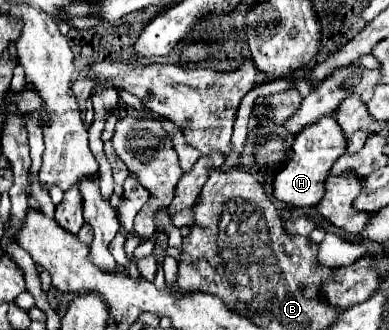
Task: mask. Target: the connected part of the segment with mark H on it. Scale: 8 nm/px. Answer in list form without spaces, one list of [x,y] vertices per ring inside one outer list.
[[[332,115],[320,119],[314,125],[308,125],[300,135],[296,135],[288,163],[284,163],[272,177],[272,195],[290,207],[314,207],[324,195],[324,181],[328,177],[328,171],[336,159],[344,155],[344,147],[346,139]]]

